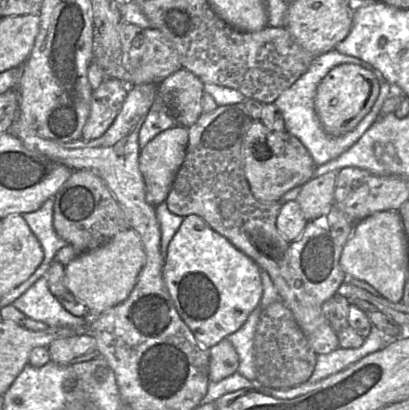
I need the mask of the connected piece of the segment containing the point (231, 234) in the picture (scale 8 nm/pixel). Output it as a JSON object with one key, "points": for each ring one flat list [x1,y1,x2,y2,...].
{"points":[[244,102,218,106,213,112,203,113,197,122,188,128,189,139,186,156,165,201,170,212,175,215,186,217,194,214,200,216,212,229,224,236,238,250,255,261,261,270,269,274,279,294,279,298,291,310,304,334,305,332,313,332,315,321,324,314,324,306,302,288,290,268,290,243,283,237,276,225,282,203,264,203,256,199,245,176,243,141,252,121,246,111]]}

